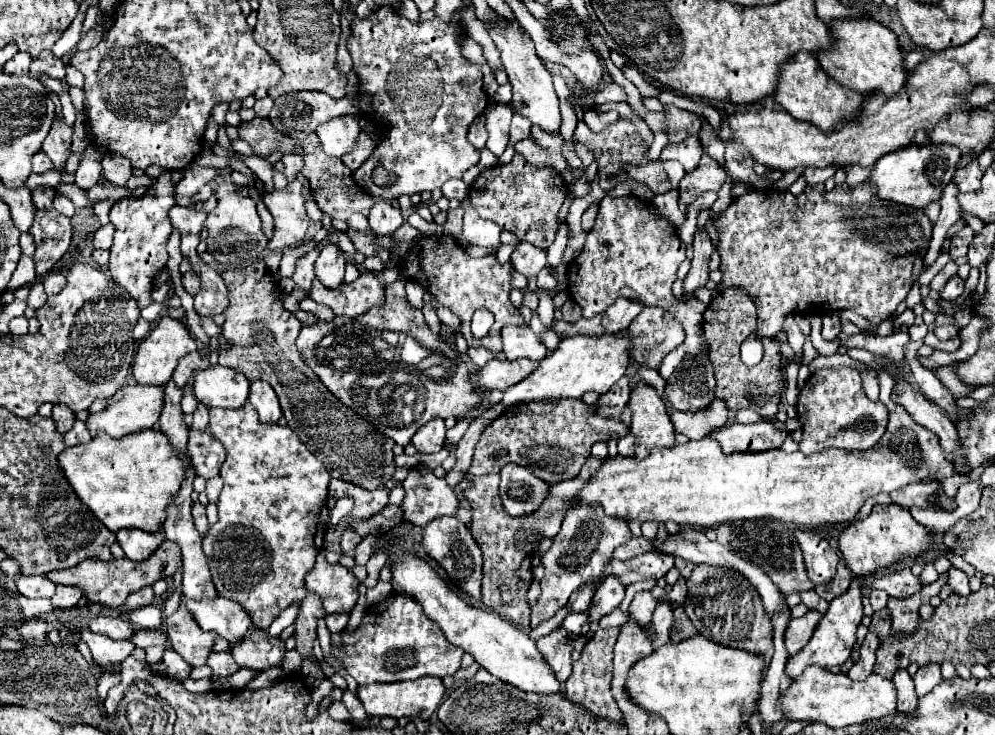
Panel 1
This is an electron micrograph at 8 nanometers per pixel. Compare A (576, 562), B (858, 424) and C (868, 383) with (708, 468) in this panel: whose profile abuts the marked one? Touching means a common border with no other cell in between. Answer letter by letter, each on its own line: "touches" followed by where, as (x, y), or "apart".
A: touches (601, 508)
B: touches (855, 450)
C: touches (878, 384)

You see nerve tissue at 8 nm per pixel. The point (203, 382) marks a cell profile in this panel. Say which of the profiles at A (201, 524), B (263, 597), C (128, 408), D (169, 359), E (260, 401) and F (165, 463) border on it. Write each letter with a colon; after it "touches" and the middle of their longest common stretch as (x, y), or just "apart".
A: apart
B: touches (227, 408)
C: apart
D: apart
E: touches (248, 392)
F: apart

